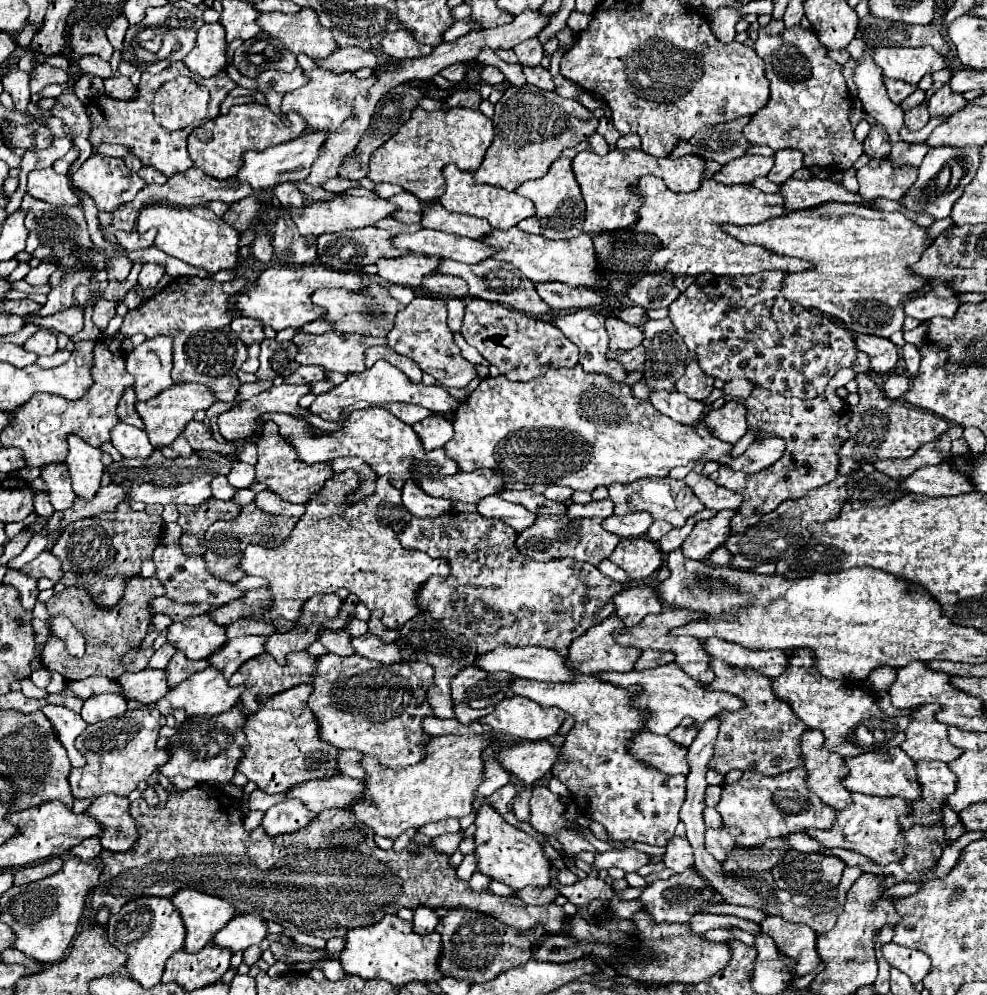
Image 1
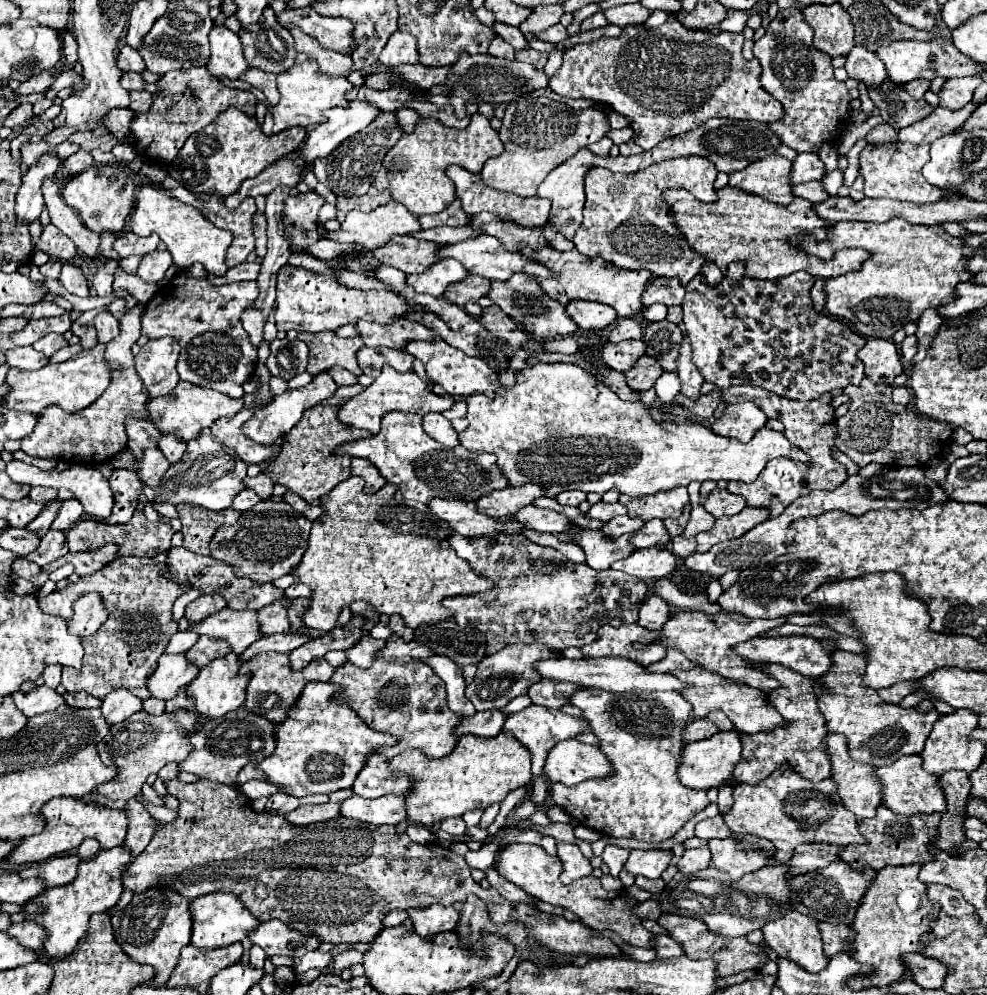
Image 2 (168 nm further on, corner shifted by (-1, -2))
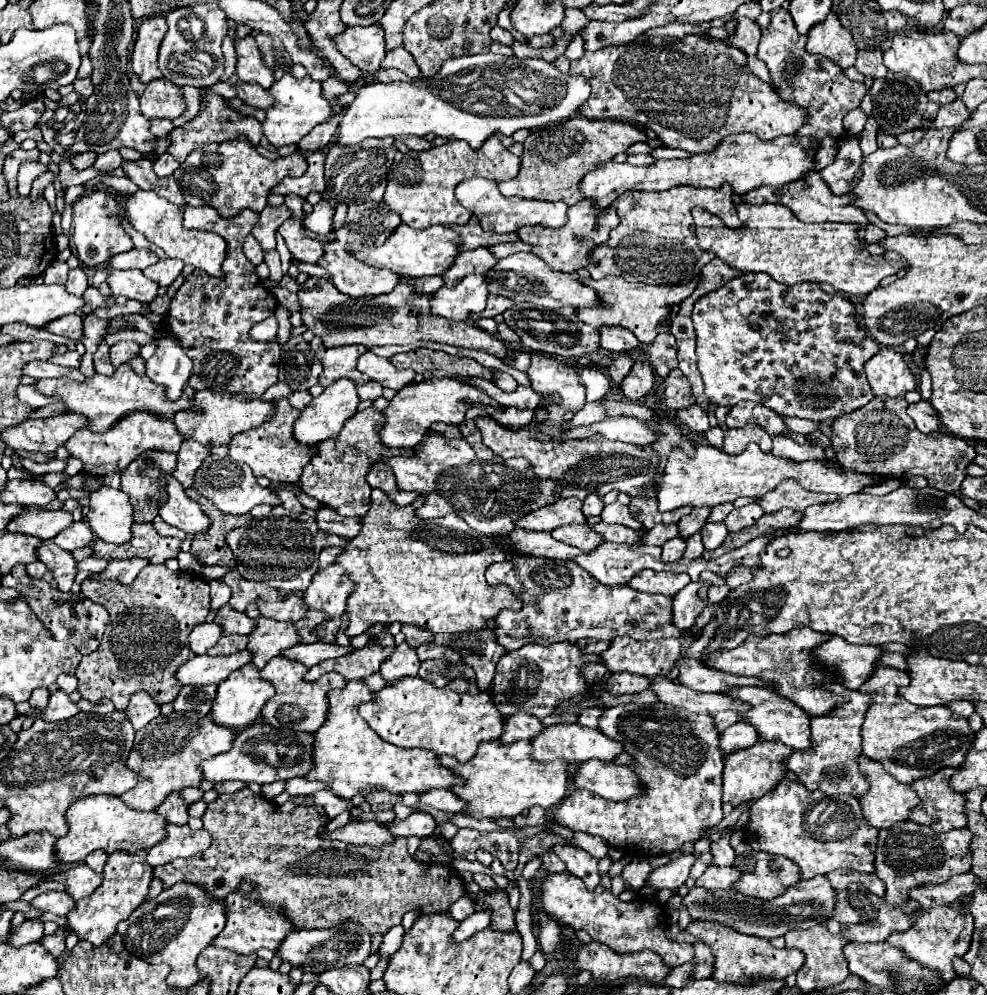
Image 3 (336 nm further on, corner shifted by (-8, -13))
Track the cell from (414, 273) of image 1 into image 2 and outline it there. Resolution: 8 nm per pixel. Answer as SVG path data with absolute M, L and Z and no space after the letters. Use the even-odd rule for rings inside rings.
M442 259L430 273L420 273L420 275L408 275L408 285L414 285L416 293L428 293L434 297L442 297L446 287L450 283L458 283L466 279L466 269L460 261L456 259Z

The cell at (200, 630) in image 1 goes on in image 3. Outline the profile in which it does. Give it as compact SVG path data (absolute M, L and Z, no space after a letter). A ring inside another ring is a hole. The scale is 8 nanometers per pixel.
M257 616L255 618L257 626L253 628L249 636L249 652L253 652L253 664L261 670L269 658L277 656L281 650L291 648L295 644L299 644L299 636L297 630L291 622L277 622L277 620L269 620L265 616Z

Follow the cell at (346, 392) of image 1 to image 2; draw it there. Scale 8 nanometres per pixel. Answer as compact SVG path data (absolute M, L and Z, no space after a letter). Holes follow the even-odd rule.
M388 367L382 369L382 373L376 377L376 381L366 387L360 395L352 397L348 403L340 405L340 421L350 425L350 427L358 427L358 429L368 429L372 431L374 435L380 431L380 419L390 413L390 411L404 411L404 413L418 413L418 415L426 415L426 413L432 413L432 411L446 411L454 405L454 399L444 395L436 395L432 391L432 383L428 381L422 381L418 377L416 371L406 371L406 373L398 373L396 369Z

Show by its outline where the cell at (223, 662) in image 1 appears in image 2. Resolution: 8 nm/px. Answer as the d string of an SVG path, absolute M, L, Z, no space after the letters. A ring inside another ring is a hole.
M276 633L276 635L264 635L262 639L254 641L254 645L250 645L246 649L246 653L240 655L240 661L246 661L262 651L278 651L278 653L290 653L294 649L298 649L300 645L308 643L310 637L308 635L298 635L298 633Z

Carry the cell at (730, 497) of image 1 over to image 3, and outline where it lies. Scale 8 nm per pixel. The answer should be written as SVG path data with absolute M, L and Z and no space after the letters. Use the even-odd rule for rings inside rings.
M747 504L741 508L733 508L733 512L727 514L725 524L729 532L737 532L737 530L743 530L745 526L751 526L761 516L763 516L763 510L759 504Z

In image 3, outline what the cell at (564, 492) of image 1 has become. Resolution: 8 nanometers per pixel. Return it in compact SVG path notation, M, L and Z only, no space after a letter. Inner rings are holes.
M589 494L583 502L583 514L589 518L589 516L599 516L601 510L603 510L603 500L597 496L597 494Z

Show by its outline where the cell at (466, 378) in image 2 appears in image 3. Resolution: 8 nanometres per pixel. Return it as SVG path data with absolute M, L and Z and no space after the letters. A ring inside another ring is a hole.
M469 376L459 378L467 384L473 384L475 388L481 388L489 398L493 398L499 406L513 406L519 410L535 410L541 404L541 394L537 394L533 388L517 386L513 392L505 392L499 386L495 386L491 380L469 380Z

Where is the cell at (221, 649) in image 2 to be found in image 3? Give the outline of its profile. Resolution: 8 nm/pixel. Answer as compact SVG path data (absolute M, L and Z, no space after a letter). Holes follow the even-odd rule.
M221 636L221 640L209 648L209 656L231 656L231 652L243 652L247 646L247 636Z

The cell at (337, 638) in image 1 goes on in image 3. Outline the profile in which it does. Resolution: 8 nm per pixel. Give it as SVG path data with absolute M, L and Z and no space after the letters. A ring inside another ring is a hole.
M403 642L395 648L393 656L389 656L389 660L385 660L385 664L381 664L379 674L383 676L383 680L393 682L403 676L415 676L417 670L419 670L417 654L407 642Z

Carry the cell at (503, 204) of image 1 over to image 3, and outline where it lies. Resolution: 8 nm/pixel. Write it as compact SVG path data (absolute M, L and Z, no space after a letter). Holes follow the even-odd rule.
M471 178L461 182L455 188L457 200L469 208L481 222L481 228L485 232L515 232L519 226L545 226L545 228L561 228L567 220L567 206L563 202L541 202L541 200L523 200L523 198L505 198L499 194L497 184L485 178Z

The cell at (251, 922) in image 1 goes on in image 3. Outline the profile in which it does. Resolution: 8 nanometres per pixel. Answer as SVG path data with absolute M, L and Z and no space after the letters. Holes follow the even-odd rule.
M347 920L339 928L327 928L327 930L293 930L275 950L275 956L279 956L283 962L287 960L291 966L303 968L303 972L325 972L331 968L351 966L351 964L363 964L363 960L371 952L371 936L355 924L353 920Z

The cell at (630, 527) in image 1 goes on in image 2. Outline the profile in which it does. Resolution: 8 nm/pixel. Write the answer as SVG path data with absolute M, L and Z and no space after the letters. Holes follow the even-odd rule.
M660 519L648 521L642 527L642 531L634 533L634 545L638 545L638 549L658 547L658 545L666 545L666 543L670 543L670 535L668 535L668 531Z

